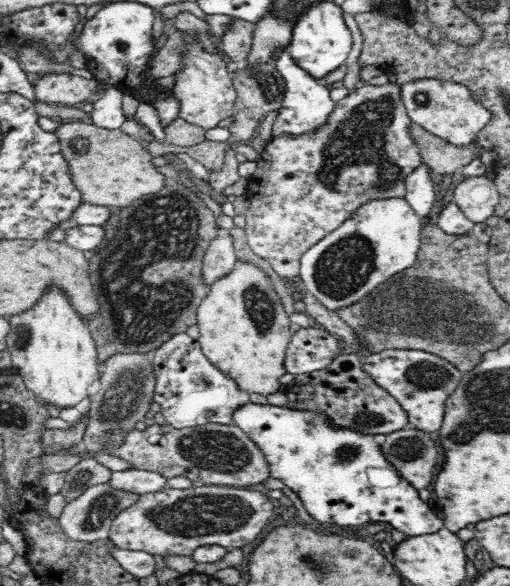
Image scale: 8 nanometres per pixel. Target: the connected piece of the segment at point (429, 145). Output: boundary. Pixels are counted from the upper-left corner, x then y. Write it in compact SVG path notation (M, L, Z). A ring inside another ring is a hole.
M416 123L411 125L413 140L419 146L419 153L435 175L452 175L475 159L480 159L481 148L475 143L469 145L450 144L434 136Z

